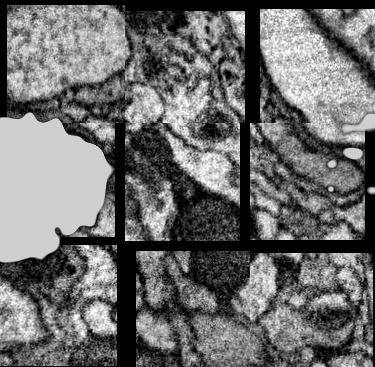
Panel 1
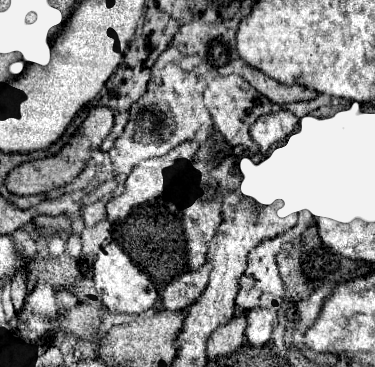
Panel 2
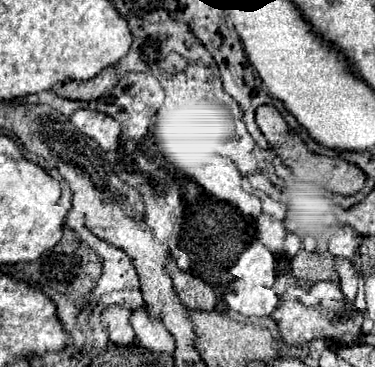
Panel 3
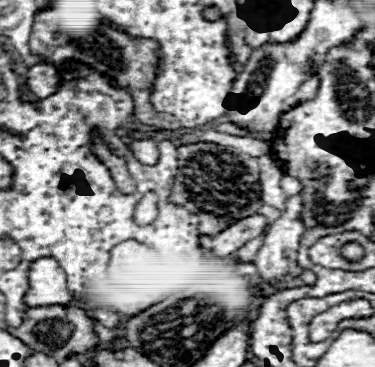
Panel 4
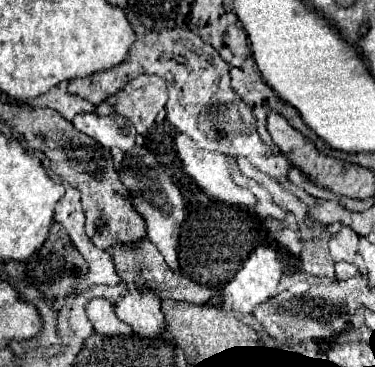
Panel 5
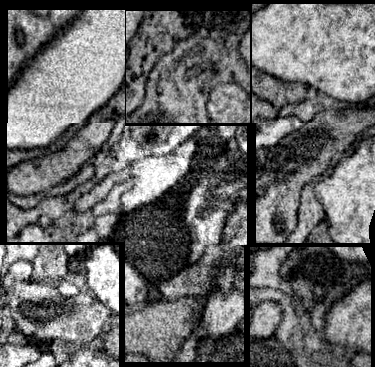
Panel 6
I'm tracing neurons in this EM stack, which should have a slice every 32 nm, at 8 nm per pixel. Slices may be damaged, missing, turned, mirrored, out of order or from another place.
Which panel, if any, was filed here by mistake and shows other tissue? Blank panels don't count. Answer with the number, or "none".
4

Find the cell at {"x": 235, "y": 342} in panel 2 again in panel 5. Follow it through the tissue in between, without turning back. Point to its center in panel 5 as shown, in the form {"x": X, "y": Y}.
{"x": 143, "y": 311}

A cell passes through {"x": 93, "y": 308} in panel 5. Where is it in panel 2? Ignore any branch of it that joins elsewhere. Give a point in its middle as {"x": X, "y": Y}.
{"x": 259, "y": 324}

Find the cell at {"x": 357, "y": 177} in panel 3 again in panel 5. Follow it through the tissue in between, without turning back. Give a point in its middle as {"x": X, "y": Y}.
{"x": 345, "y": 179}

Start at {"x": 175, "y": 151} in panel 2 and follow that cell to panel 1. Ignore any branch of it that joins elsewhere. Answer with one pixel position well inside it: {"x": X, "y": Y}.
{"x": 212, "y": 172}

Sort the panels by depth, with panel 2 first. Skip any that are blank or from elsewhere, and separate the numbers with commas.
2, 3, 1, 6, 5

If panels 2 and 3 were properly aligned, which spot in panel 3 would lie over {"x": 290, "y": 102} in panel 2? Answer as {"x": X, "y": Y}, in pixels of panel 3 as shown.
{"x": 78, "y": 100}

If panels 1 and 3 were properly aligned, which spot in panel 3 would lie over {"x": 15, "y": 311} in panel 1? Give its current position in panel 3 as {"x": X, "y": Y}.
{"x": 29, "y": 315}

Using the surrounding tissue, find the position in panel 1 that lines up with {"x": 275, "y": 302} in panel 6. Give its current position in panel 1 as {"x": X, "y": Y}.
{"x": 87, "y": 299}

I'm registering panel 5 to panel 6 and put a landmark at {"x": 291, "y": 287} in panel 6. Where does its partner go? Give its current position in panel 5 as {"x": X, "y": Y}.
{"x": 79, "y": 286}

